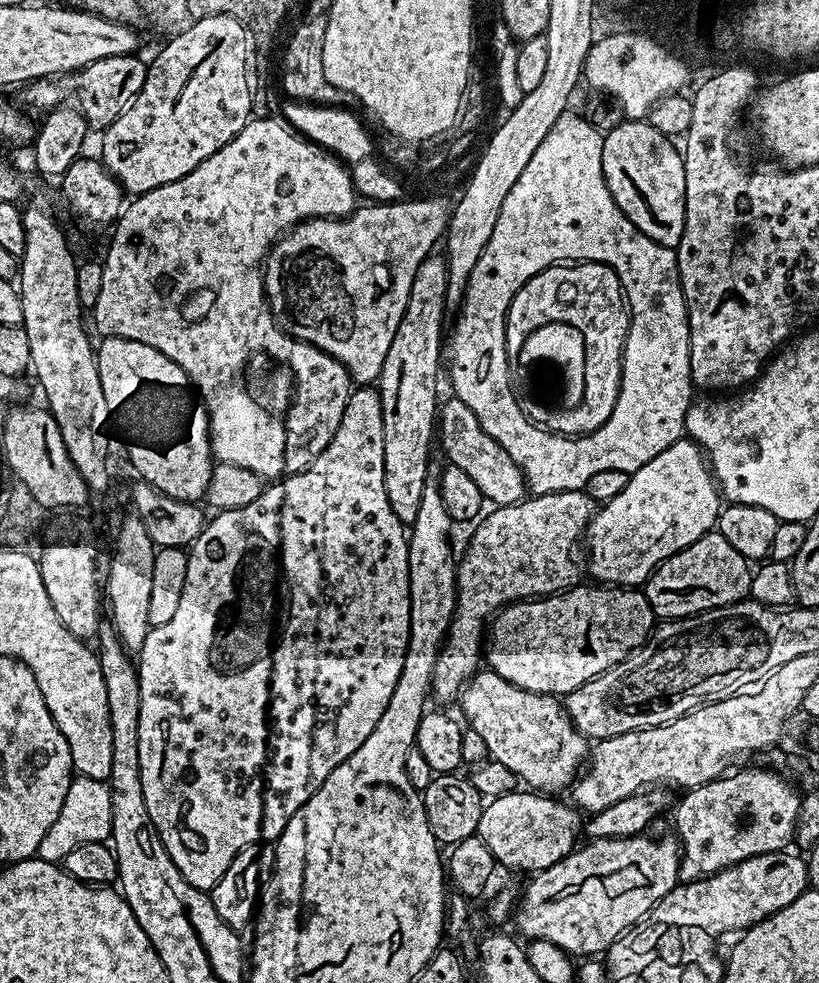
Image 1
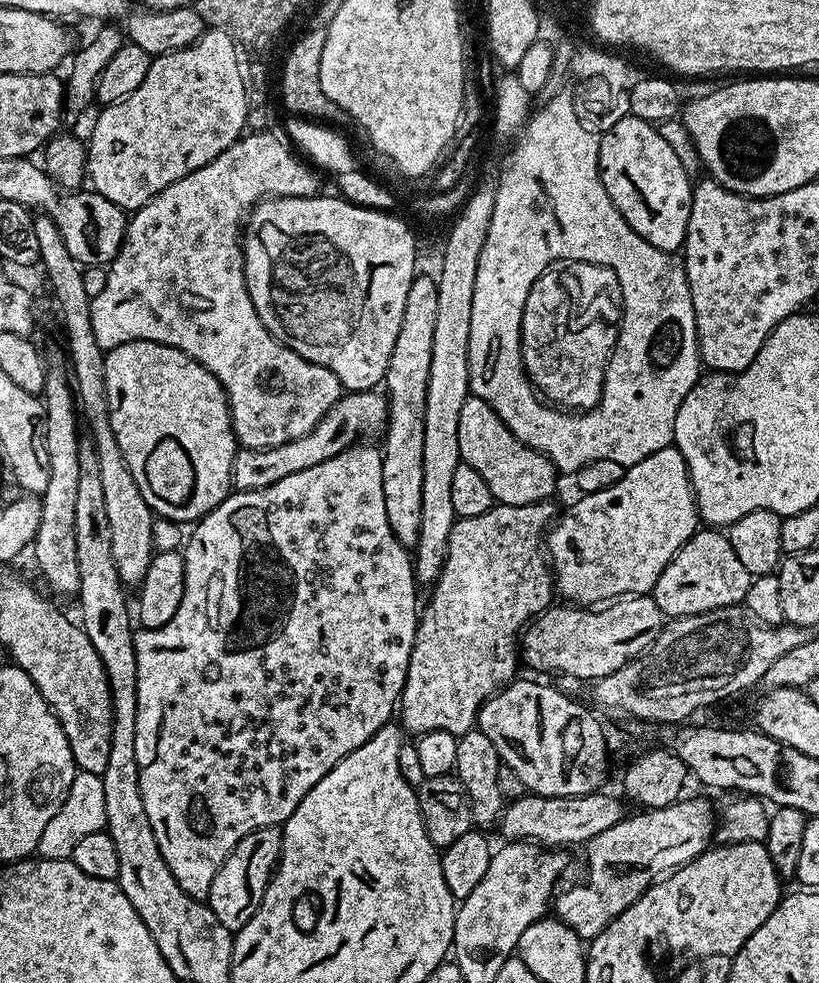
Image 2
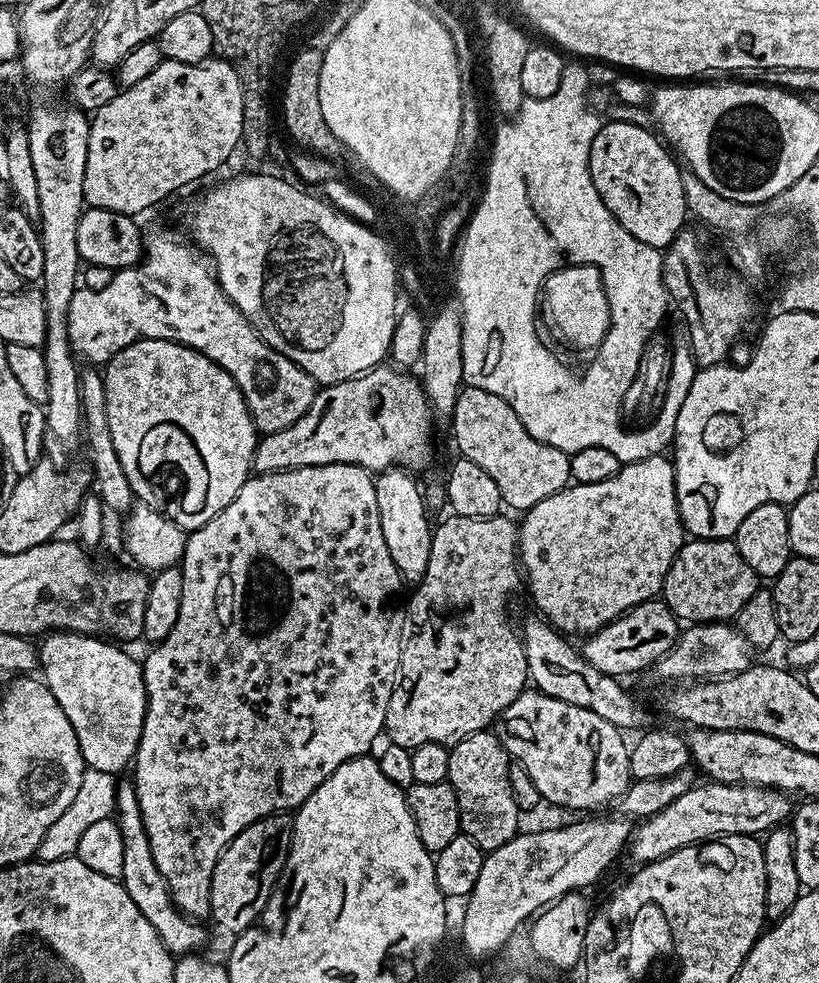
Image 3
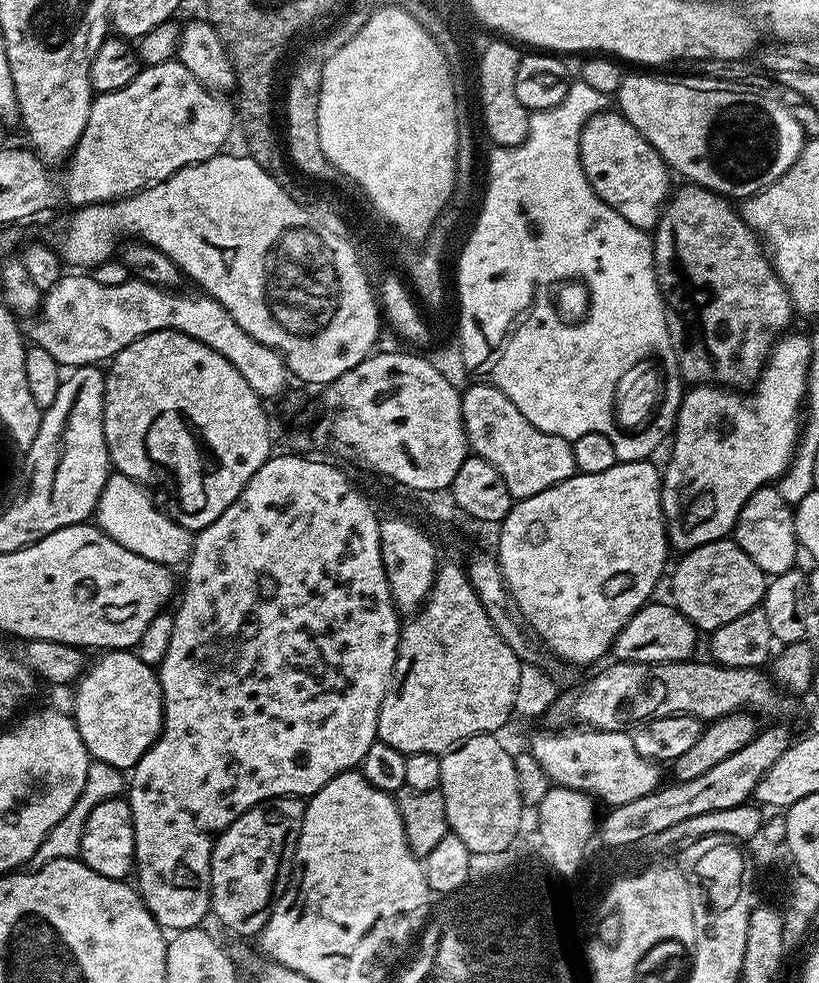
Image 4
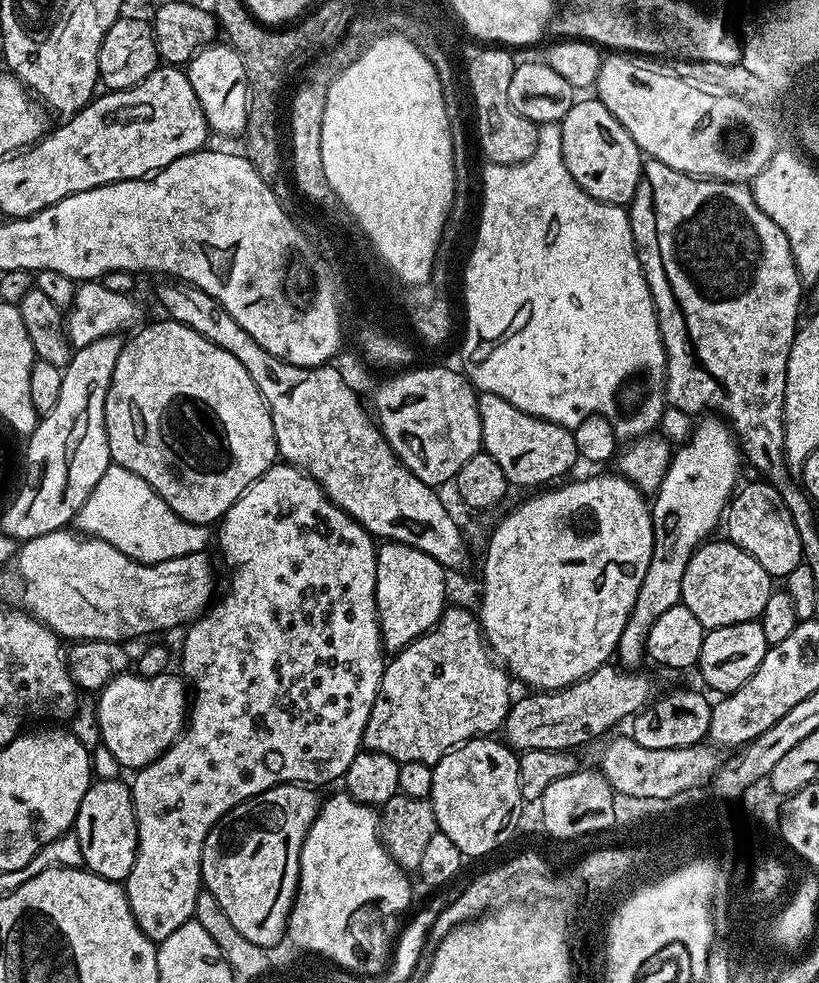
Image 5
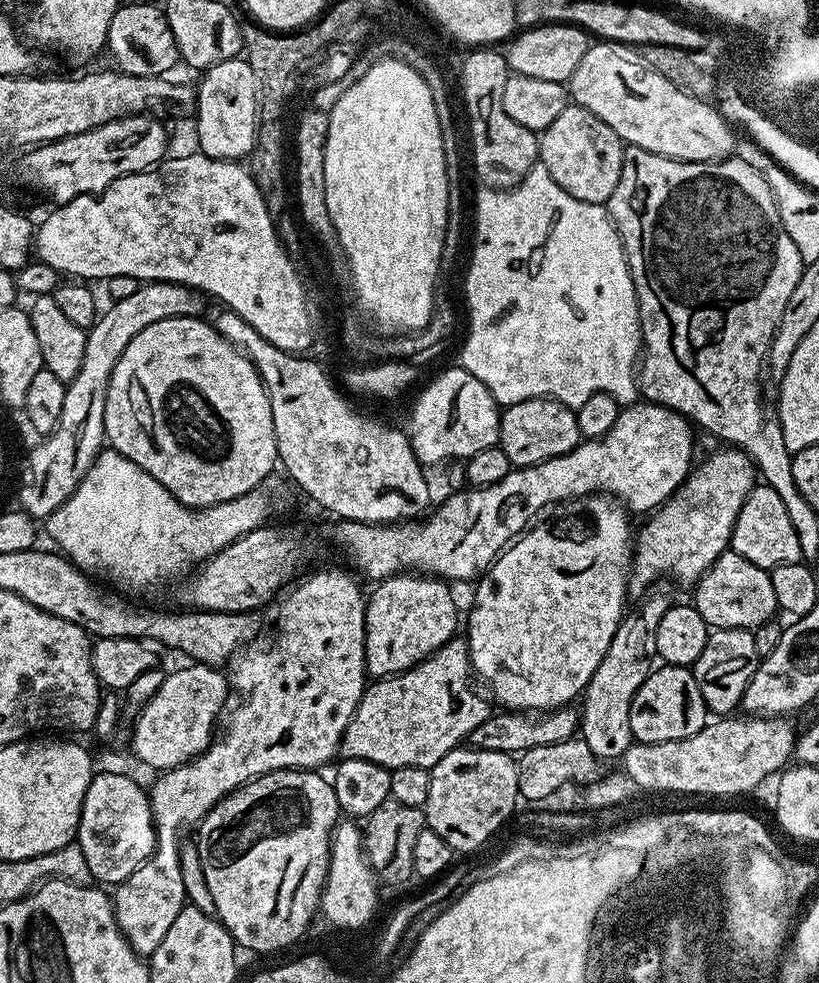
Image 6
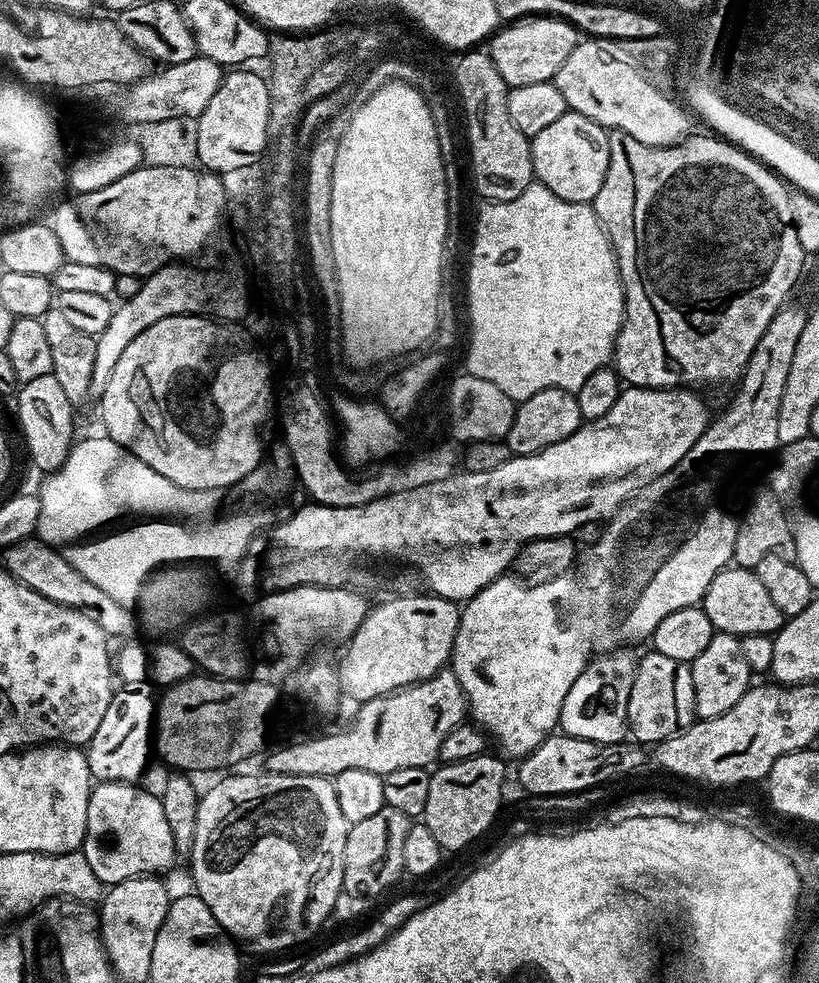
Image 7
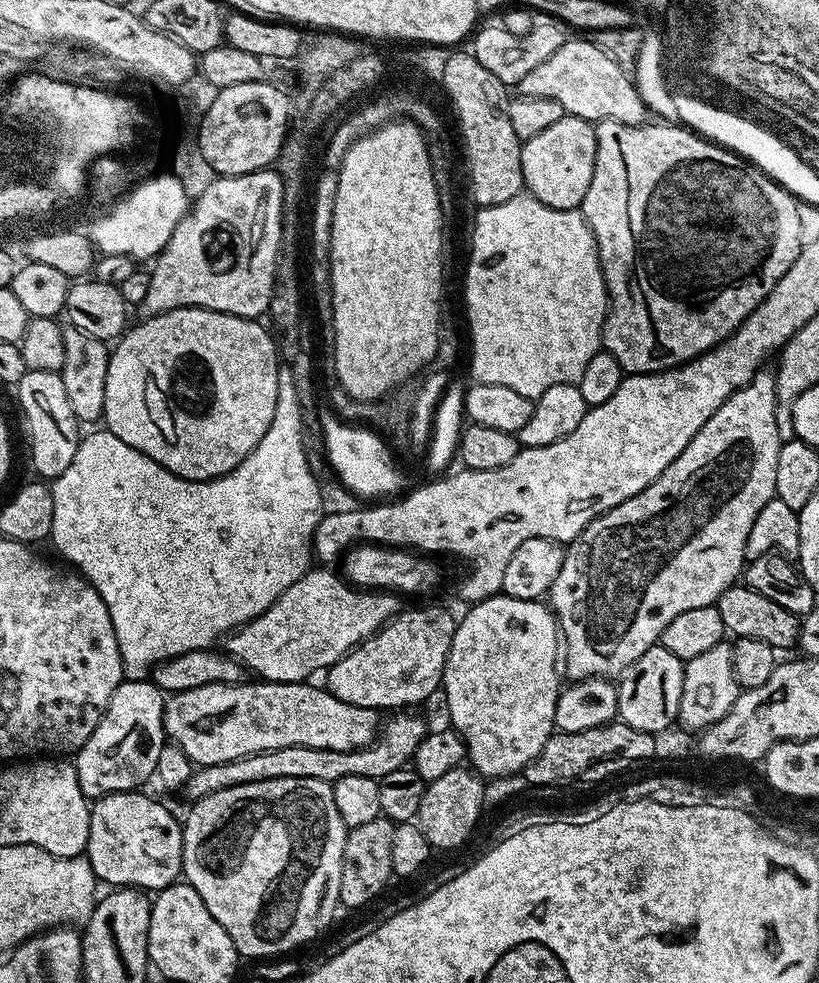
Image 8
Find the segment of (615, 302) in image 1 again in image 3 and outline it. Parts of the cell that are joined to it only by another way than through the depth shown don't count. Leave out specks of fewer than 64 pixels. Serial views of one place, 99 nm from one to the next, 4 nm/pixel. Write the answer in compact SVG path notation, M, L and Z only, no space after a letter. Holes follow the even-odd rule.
M570 264L559 268L557 272L544 279L544 286L540 289L540 303L538 305L538 316L543 327L553 332L560 340L573 344L576 348L595 349L604 341L604 335L612 321L612 306L610 303L610 292L606 282L600 276L600 269L593 264Z

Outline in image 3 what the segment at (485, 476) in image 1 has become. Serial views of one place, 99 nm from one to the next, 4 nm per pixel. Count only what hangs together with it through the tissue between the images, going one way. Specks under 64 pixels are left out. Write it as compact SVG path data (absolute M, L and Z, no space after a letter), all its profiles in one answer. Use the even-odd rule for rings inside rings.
M467 386L460 389L458 402L454 406L450 417L452 423L452 436L456 439L456 448L463 459L475 462L477 466L482 466L490 478L498 485L498 494L505 505L519 510L533 508L542 498L550 498L550 494L558 494L558 490L568 487L572 480L570 474L570 456L569 453L558 450L554 446L546 446L546 442L538 442L522 426L518 414L498 394L490 394L490 390L478 390Z

